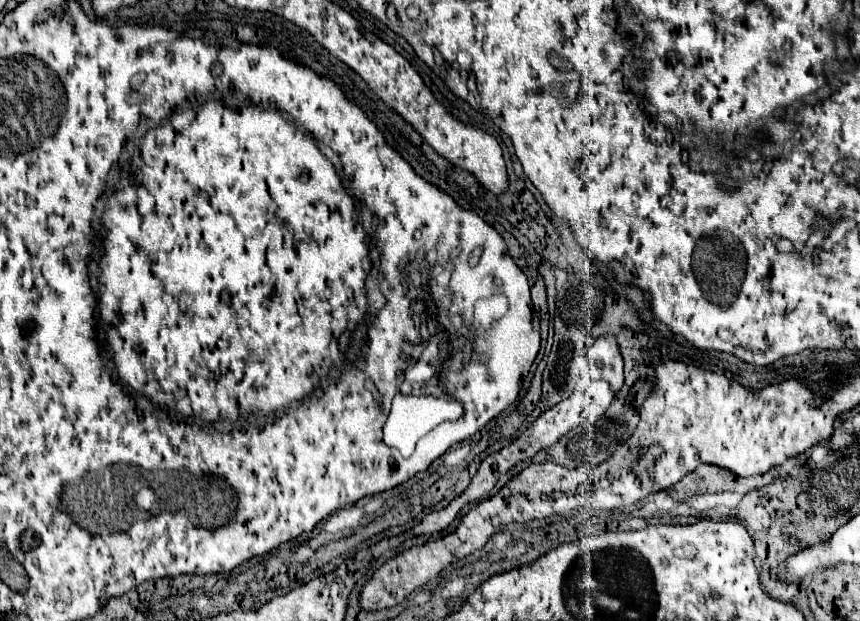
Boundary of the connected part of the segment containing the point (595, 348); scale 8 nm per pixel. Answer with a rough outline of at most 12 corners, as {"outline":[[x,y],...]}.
{"outline":[[598,335],[586,351],[588,373],[618,391],[624,383],[616,337]]}

